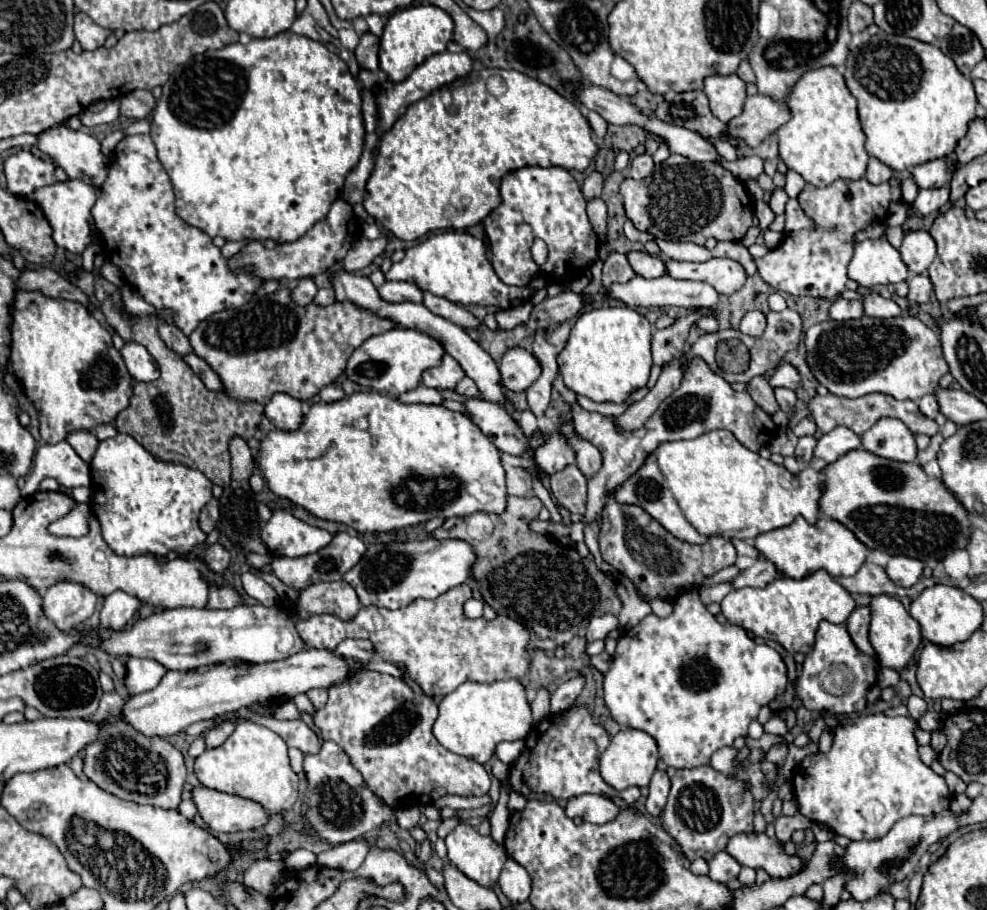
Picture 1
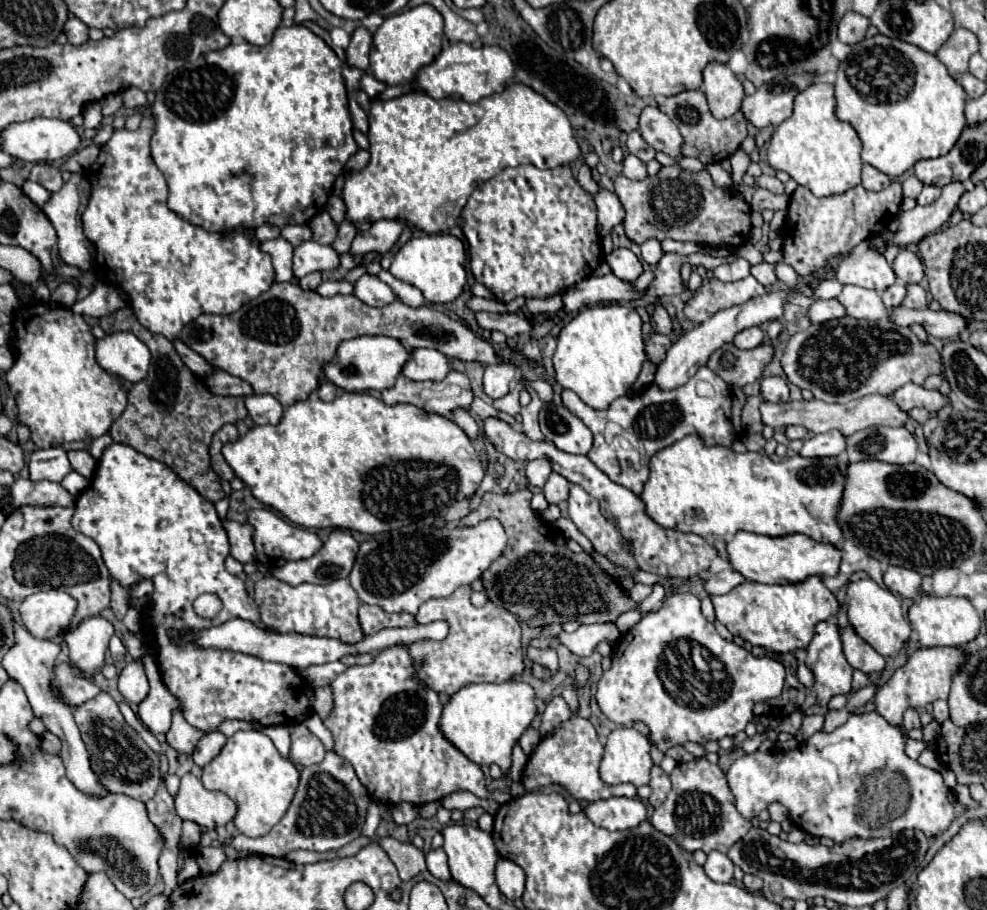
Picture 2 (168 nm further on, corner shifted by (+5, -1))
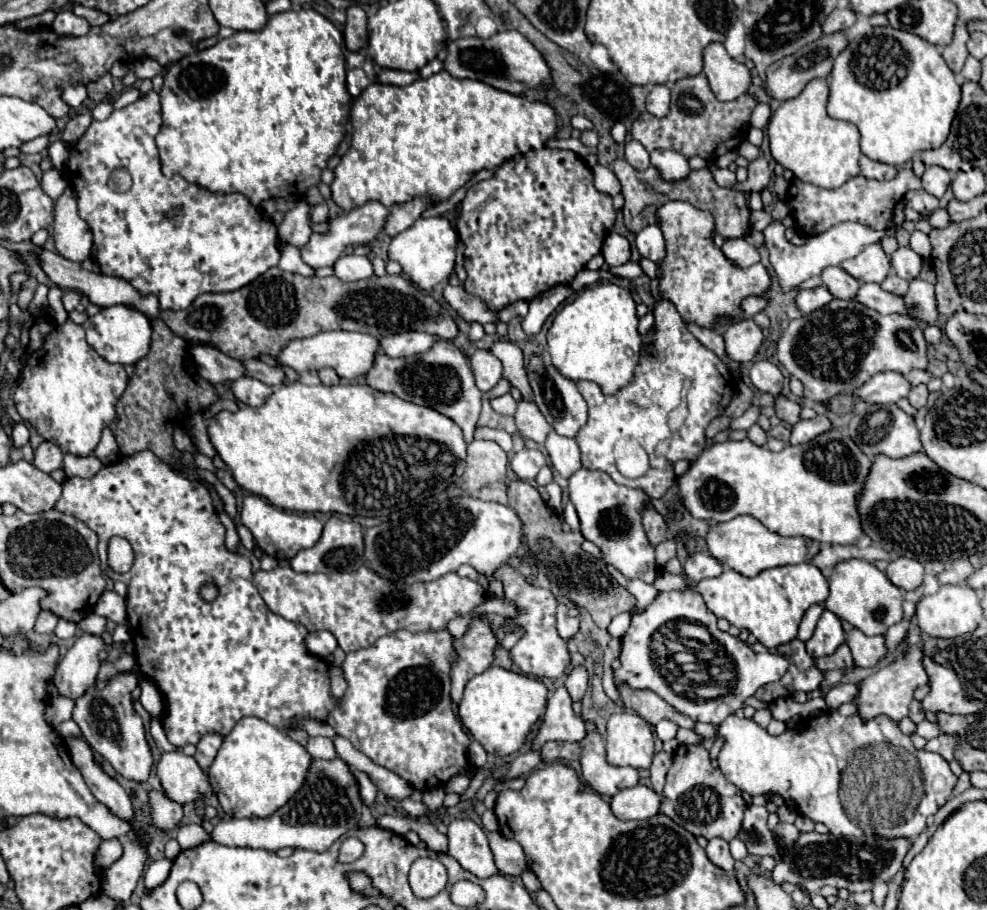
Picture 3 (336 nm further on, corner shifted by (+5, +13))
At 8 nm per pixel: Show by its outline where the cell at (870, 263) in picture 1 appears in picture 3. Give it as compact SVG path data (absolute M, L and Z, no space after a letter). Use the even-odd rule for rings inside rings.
M872 244L866 250L862 250L860 254L856 254L854 258L848 258L844 262L840 262L840 266L854 276L858 282L882 282L890 270L890 258L884 254L880 244Z

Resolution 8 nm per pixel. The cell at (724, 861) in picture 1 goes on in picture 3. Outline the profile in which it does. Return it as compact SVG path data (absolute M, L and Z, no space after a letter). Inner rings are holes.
M710 840L708 846L706 846L706 854L708 858L722 870L726 870L728 874L734 872L734 858L730 854L730 848L728 848L728 842L726 840Z

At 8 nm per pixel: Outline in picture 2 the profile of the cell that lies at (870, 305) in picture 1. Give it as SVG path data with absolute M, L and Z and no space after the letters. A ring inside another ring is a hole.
M844 286L838 294L838 302L844 306L846 314L862 320L880 320L888 316L888 308L876 290L866 290L860 286Z

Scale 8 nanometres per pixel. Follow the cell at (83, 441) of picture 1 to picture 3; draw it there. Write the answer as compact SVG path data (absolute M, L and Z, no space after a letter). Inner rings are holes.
M70 452L64 454L64 472L66 476L80 476L80 478L92 478L104 464L92 454L92 456L72 456Z

